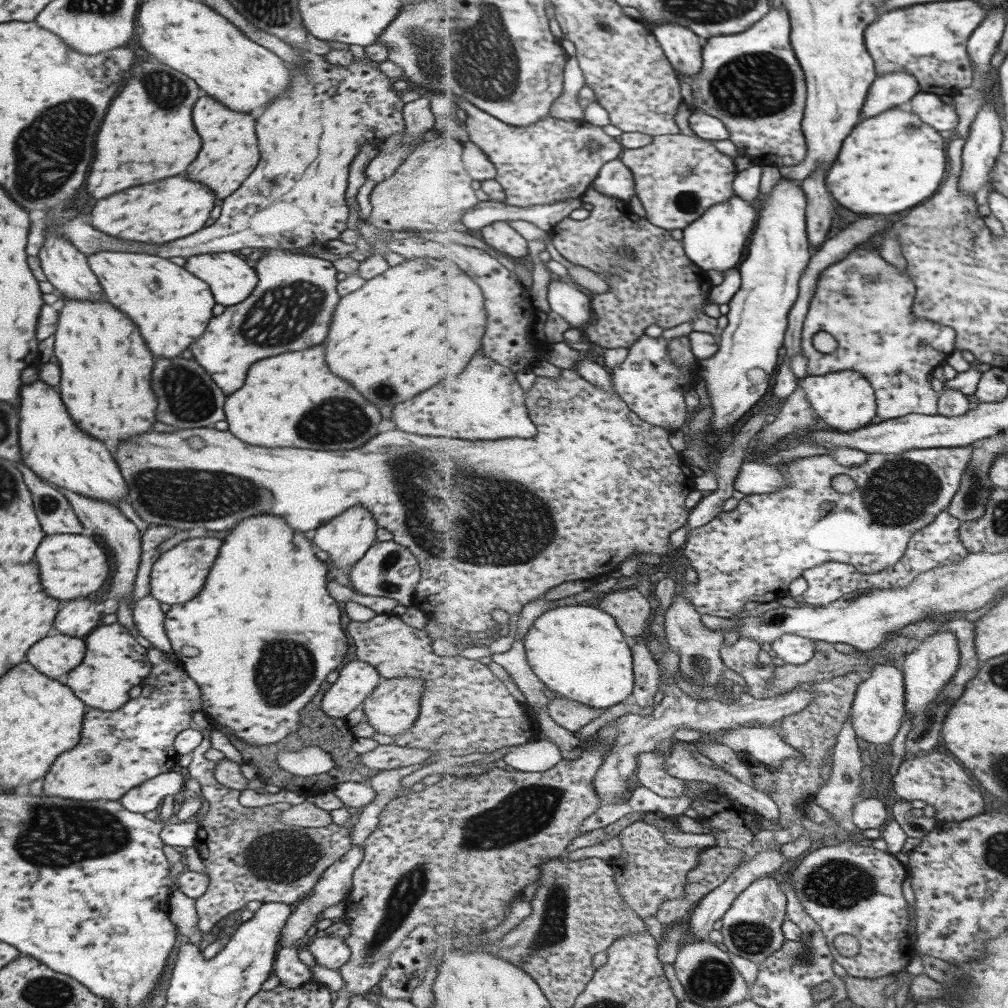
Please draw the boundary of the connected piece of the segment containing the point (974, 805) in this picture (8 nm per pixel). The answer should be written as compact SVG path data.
M936 751L903 760L892 782L901 799L923 800L927 805L934 806L935 817L939 821L961 822L987 812L981 786L967 774L965 767L957 764L956 758Z

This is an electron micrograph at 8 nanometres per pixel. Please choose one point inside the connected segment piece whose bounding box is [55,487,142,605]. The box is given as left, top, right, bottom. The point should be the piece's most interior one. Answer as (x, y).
(103, 519)

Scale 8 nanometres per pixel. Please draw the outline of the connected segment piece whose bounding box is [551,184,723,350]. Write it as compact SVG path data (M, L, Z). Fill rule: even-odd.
M593 184L581 199L592 206L590 215L583 221L567 217L551 231L551 238L556 250L566 260L603 275L608 283L609 290L606 293L591 295L592 320L582 328L582 336L586 341L606 350L631 348L650 329L660 331L691 322L693 331L710 332L720 343L723 330L717 328L717 319L703 312L703 306L714 286L711 285L707 270L686 254L683 241L675 240L669 230L657 226L647 216L637 216L627 201L607 196L594 188ZM623 246L632 248L632 259L620 253Z

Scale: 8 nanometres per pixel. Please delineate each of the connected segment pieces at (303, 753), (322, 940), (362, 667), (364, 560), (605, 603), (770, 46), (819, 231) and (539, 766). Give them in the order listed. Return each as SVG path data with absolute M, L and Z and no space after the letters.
M307 746L297 752L277 752L276 762L278 768L290 772L295 776L313 776L329 772L336 766L335 759L317 746Z
M332 934L312 938L305 946L317 965L338 970L349 958L349 951L342 939Z
M349 661L323 694L321 710L328 717L345 718L351 710L361 708L363 700L379 683L378 672L368 662Z
M376 540L363 556L350 566L347 576L355 592L367 596L392 598L397 600L398 604L408 607L411 605L412 594L420 577L420 568L411 551L404 546L399 546L392 540Z
M636 589L609 592L600 599L598 607L614 616L622 632L633 638L639 638L645 632L651 616L651 602Z
M787 8L771 10L769 16L745 32L716 36L704 43L701 73L688 78L686 85L690 106L696 106L705 114L715 116L726 123L730 130L730 140L739 154L747 155L751 160L757 156L773 154L777 158L782 158L775 164L784 164L787 168L797 166L806 160L807 139L802 124L806 117L808 86L802 63L792 47L792 22Z
M823 168L815 170L815 174L807 177L801 185L808 198L808 237L811 244L819 251L827 240L827 232L831 230L835 216L835 204L831 200L831 192L825 186L825 170Z
M547 739L517 745L502 758L507 767L523 772L545 772L557 766L559 753L553 741Z

